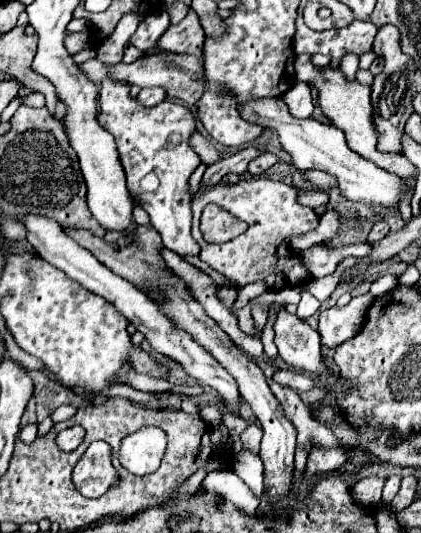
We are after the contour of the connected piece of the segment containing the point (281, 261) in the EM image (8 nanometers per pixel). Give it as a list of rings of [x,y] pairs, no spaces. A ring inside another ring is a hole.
[[[265,176],[261,178],[247,178],[239,180],[233,186],[217,184],[211,192],[201,194],[193,198],[193,238],[201,246],[199,258],[207,262],[213,270],[221,272],[223,276],[237,280],[239,286],[245,286],[249,282],[263,280],[269,290],[283,290],[283,288],[295,288],[311,280],[309,266],[299,250],[291,246],[293,236],[303,236],[307,232],[313,232],[319,226],[319,216],[313,208],[297,204],[297,190],[293,186],[287,186],[283,182],[273,182]],[[207,204],[219,204],[221,208],[229,210],[239,220],[247,222],[249,228],[225,242],[225,244],[209,244],[203,240],[199,232],[199,218]]]

